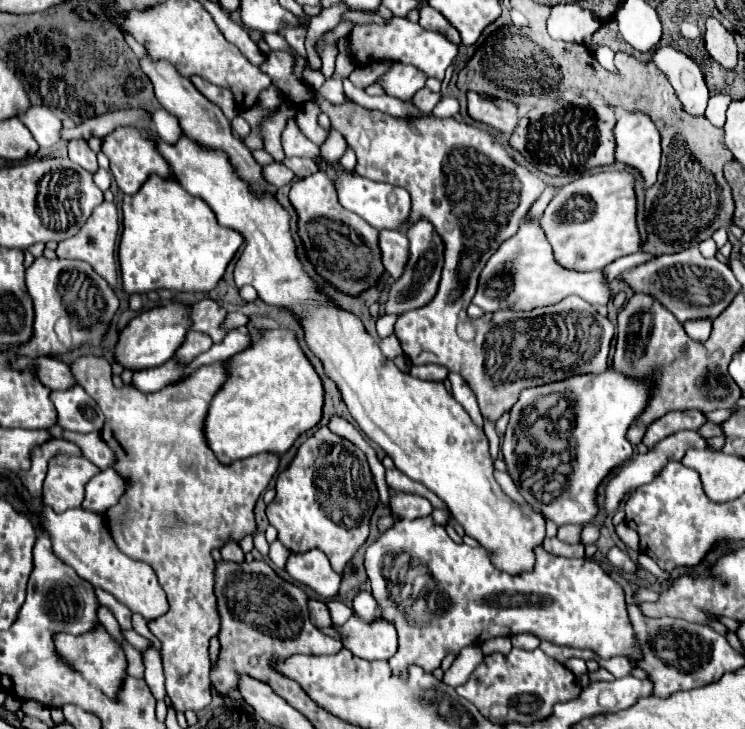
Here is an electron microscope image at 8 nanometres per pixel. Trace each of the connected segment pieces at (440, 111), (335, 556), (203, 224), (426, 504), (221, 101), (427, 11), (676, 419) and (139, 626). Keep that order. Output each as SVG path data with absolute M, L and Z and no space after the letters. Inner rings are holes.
M444 96L442 98L442 102L434 108L434 116L438 116L438 118L452 118L452 116L456 116L460 112L460 104L458 104L458 100L456 98L452 98L452 96Z
M328 428L314 432L300 448L292 464L276 478L276 498L268 504L266 514L270 524L278 530L278 540L292 552L306 552L312 548L322 550L332 568L342 574L344 566L352 560L354 552L366 542L370 532L370 516L378 504L378 490L368 468L364 452L356 450L350 442L338 438Z
M152 174L134 196L124 196L122 212L124 230L118 256L122 268L122 284L128 294L148 294L150 290L160 288L168 288L174 292L208 292L216 288L216 284L224 276L226 266L244 242L240 232L232 228L222 228L212 208L204 200L188 194L176 180L176 176L162 178L158 174Z
M396 492L390 496L390 510L400 518L418 518L418 516L430 516L434 506L424 496Z
M192 76L190 80L192 80L192 84L194 84L210 102L214 102L216 106L220 106L220 110L224 112L224 116L226 116L228 120L232 120L232 118L236 116L234 100L232 100L232 94L230 94L228 90L224 90L224 88L216 86L216 84L208 84L208 80L204 80L204 78L200 78L200 76Z
M424 6L420 12L420 26L426 30L438 30L440 34L444 34L448 40L452 40L454 44L460 44L460 34L458 30L432 6Z
M688 410L688 412L668 412L660 420L654 420L644 436L644 444L648 448L656 446L662 438L678 432L678 430L698 430L706 422L704 414L698 410Z
M133 613L132 626L138 634L149 639L153 643L156 650L160 652L162 644L160 644L160 641L150 632L146 620L140 614Z

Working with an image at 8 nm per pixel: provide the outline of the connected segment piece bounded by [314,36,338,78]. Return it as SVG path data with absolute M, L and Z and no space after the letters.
M320 36L314 42L314 48L316 48L316 52L320 54L320 60L322 60L321 72L324 72L326 78L330 78L334 74L336 54L338 54L336 44L328 44L324 40L324 36Z

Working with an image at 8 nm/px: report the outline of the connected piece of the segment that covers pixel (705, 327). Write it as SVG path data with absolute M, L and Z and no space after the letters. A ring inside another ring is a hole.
M698 318L698 320L688 320L684 322L684 330L688 332L688 336L692 336L694 340L706 340L712 332L712 318Z

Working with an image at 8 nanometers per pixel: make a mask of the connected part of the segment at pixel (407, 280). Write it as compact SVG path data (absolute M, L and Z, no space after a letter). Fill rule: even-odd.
M422 218L408 230L408 238L410 238L408 268L404 270L404 276L392 282L390 286L390 294L384 304L386 314L404 314L414 308L422 308L436 294L436 288L440 282L440 274L444 266L444 242L440 234L434 230L434 226L426 218Z

